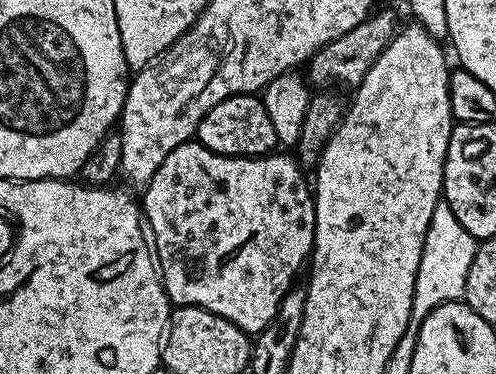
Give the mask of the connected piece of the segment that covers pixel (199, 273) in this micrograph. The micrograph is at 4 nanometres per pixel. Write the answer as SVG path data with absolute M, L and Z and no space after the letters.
M197 141L181 143L168 157L164 157L164 165L156 169L156 173L145 184L143 195L140 195L140 210L144 216L145 226L152 236L152 251L156 256L156 266L162 276L162 288L171 304L179 307L203 307L236 325L247 333L257 333L272 321L276 309L283 297L295 286L298 270L307 266L314 249L314 196L312 187L306 184L303 168L297 158L271 153L257 157L239 157L236 155L218 155L215 151Z

